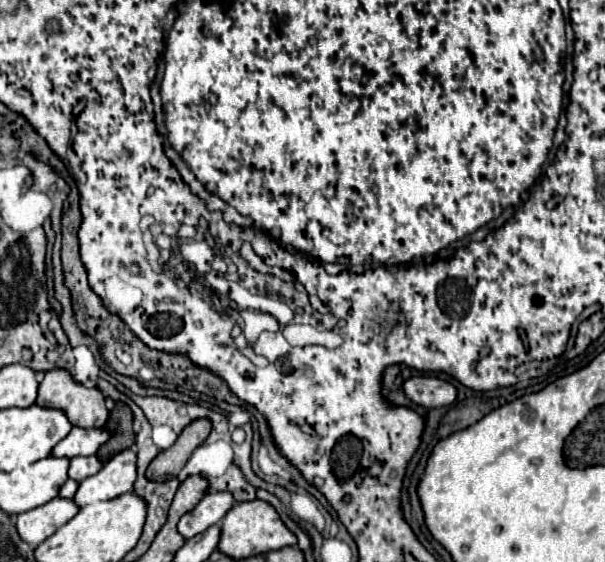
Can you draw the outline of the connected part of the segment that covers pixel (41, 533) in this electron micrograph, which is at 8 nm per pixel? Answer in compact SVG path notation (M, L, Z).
M53 498L29 512L17 516L17 532L31 546L41 544L51 534L55 534L65 522L69 522L79 512L73 498Z

